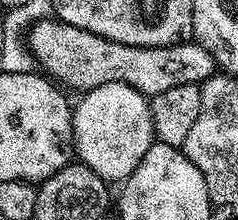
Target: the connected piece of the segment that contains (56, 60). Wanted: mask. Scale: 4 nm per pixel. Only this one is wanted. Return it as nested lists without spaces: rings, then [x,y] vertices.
[[[48,16],[32,23],[25,34],[25,45],[37,63],[38,69],[68,91],[86,92],[99,88],[103,84],[124,82],[129,88],[143,95],[154,96],[166,92],[168,88],[177,88],[177,84],[202,84],[217,70],[215,61],[211,59],[209,52],[205,52],[205,48],[201,48],[191,40],[178,42],[175,46],[126,46],[117,44],[113,40],[105,40],[105,36],[85,32],[73,24],[65,24],[54,16]]]

